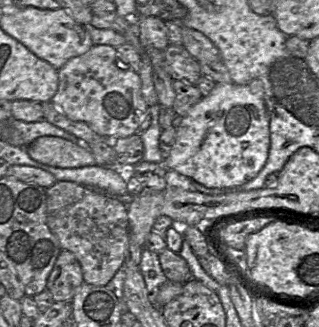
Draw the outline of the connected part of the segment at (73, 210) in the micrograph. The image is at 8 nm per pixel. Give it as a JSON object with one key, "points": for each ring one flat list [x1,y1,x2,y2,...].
{"points":[[57,181,46,189,46,194,47,225,58,238,61,248,76,256,81,265,85,283,94,286,106,286,124,265,130,243,126,202,118,197,70,181]]}

